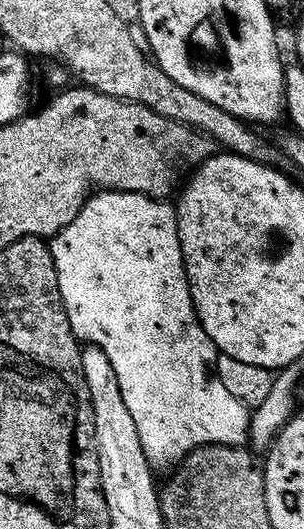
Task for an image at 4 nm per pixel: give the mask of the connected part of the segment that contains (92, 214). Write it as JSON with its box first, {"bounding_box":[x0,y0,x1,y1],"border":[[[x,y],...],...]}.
{"bounding_box":[50,190,249,468],"border":[[[102,190],[93,193],[78,212],[78,216],[74,216],[74,220],[70,220],[70,224],[66,224],[66,228],[62,228],[59,234],[51,239],[50,249],[58,276],[60,302],[64,305],[64,311],[70,320],[72,333],[81,343],[102,348],[102,352],[106,354],[106,360],[110,360],[110,368],[114,368],[114,376],[118,376],[118,388],[122,388],[122,401],[126,403],[130,417],[134,419],[134,428],[138,428],[138,440],[153,468],[175,467],[195,446],[244,446],[248,442],[249,407],[234,400],[234,396],[230,396],[229,390],[222,385],[222,380],[218,380],[214,369],[218,351],[210,336],[206,336],[194,312],[194,304],[190,300],[190,288],[186,280],[182,248],[178,240],[176,207],[171,201],[147,198],[145,194],[135,194],[125,190]]]}

